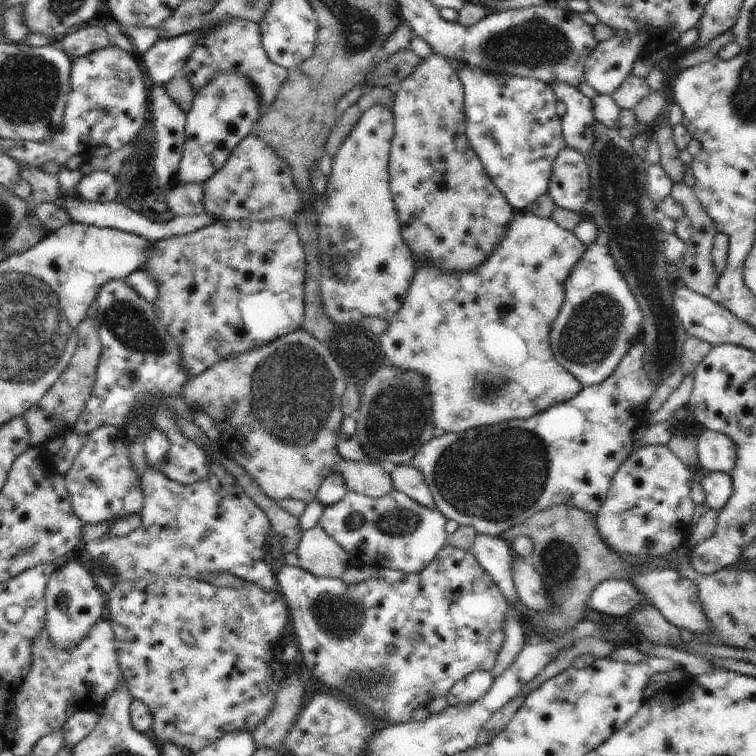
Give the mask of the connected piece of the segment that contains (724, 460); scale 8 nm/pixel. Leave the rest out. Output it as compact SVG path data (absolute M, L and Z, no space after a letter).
M708 429L696 436L698 468L729 473L737 461L737 447L729 436Z

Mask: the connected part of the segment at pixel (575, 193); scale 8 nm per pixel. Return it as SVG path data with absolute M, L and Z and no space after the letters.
M564 147L553 162L548 194L558 207L584 211L591 190L588 157Z

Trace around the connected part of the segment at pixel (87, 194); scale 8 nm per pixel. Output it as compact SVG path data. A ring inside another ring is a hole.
M92 171L81 178L75 192L82 201L105 203L118 196L118 182L109 172Z

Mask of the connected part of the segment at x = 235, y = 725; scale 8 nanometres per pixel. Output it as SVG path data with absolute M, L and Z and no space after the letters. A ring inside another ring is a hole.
M156 577L148 582L139 580L136 582L114 583L112 591L106 594L108 610L110 610L110 622L115 632L117 648L117 661L122 671L122 676L128 685L132 698L146 703L153 714L152 732L156 740L170 741L178 748L188 748L192 754L196 754L205 746L211 745L216 739L229 732L239 730L252 734L258 725L264 723L274 706L277 694L287 677L289 669L282 662L285 642L281 638L284 627L289 624L287 606L280 592L265 591L254 583L246 583L241 589L220 588L206 581L197 581L184 577Z

